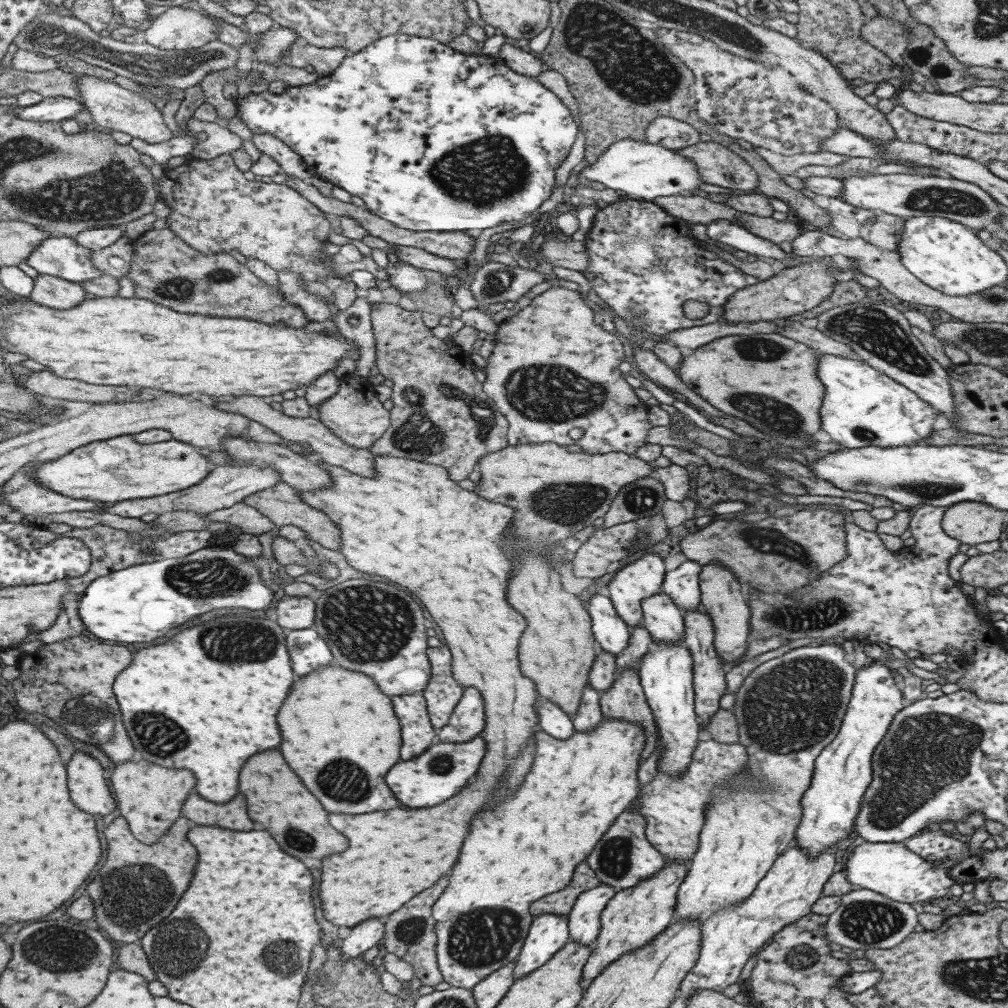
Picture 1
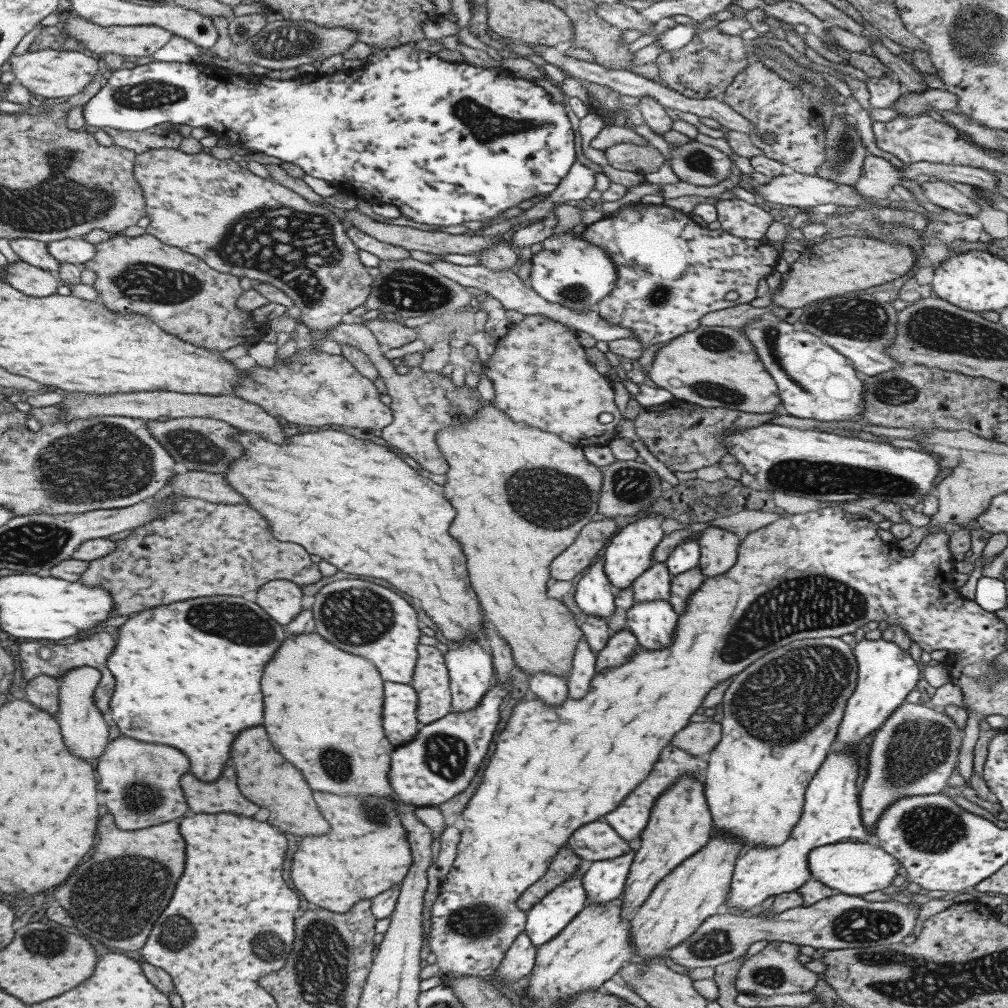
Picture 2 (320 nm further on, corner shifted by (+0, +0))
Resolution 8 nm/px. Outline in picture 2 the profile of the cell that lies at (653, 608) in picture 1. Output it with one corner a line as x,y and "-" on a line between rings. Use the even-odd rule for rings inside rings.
664,562
653,563
643,571
633,582
630,589
634,602
651,602
651,600
665,600
670,596
671,576

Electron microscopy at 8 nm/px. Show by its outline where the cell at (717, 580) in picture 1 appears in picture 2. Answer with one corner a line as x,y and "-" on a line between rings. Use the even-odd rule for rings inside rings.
713,522
710,524
701,530
697,541
700,548
698,567
704,577
717,576
731,568
736,561
736,550
740,542
733,532
723,530

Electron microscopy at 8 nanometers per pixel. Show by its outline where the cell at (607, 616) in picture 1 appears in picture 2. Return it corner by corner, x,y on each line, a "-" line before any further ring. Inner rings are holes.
597,560
591,563
577,581
574,600
575,605
585,615
606,618
615,612
612,584
605,576
603,565

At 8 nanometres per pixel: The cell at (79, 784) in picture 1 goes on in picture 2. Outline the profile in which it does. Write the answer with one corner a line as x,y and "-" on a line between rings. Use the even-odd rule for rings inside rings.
92,666
74,668
60,679
60,709
58,720
69,748
85,760
95,760
104,755
109,742
109,724
105,722
101,709
97,706
96,691
102,679
102,672

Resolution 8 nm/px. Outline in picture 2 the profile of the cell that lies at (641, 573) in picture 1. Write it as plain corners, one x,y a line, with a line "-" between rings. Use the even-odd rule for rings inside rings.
649,511
645,517
639,517
627,526
623,526
609,540
603,552
602,563
605,576
612,584
613,590
630,587
633,580
653,564
651,553
664,536
660,528
662,519
658,513

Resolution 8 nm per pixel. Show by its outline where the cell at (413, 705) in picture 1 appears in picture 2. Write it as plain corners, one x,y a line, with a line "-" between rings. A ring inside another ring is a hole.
382,682
381,724
385,738
398,747
413,740
419,730
415,716
416,692
410,684

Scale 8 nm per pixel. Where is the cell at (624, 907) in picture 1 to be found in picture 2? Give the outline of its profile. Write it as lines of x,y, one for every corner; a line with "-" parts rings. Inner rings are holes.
679,775
652,804
649,820
635,843
636,849
621,894
620,917
629,921
655,884
708,842
712,818
705,802
702,778

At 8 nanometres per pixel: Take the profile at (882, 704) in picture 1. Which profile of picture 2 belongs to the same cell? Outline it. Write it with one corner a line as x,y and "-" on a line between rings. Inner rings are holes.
883,637
877,640
861,639
856,642
852,653
857,667
856,685
844,706
831,751
857,747
867,734
876,731
904,702
907,693
913,690
919,680
918,663
911,658
908,651
905,652
893,641
885,640

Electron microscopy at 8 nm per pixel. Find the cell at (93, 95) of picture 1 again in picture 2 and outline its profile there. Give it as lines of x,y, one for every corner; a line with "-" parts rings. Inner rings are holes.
62,49
27,52
21,56
13,54
8,62
15,81
26,86
32,93
46,98
63,98
63,96
69,98
83,92
83,89
99,74
99,67
102,65
101,61
89,58
83,52

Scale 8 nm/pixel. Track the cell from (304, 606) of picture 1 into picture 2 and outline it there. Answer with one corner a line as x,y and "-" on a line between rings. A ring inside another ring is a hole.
288,580
265,582
255,591
255,603
277,624
286,625
302,609
299,587

